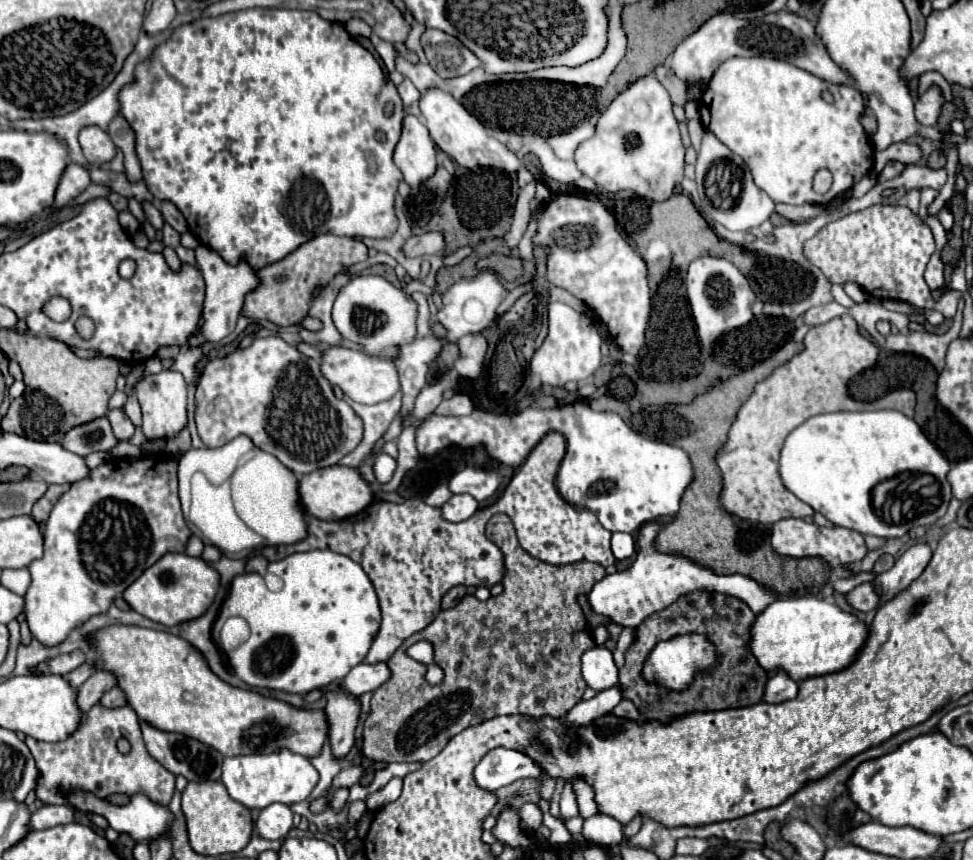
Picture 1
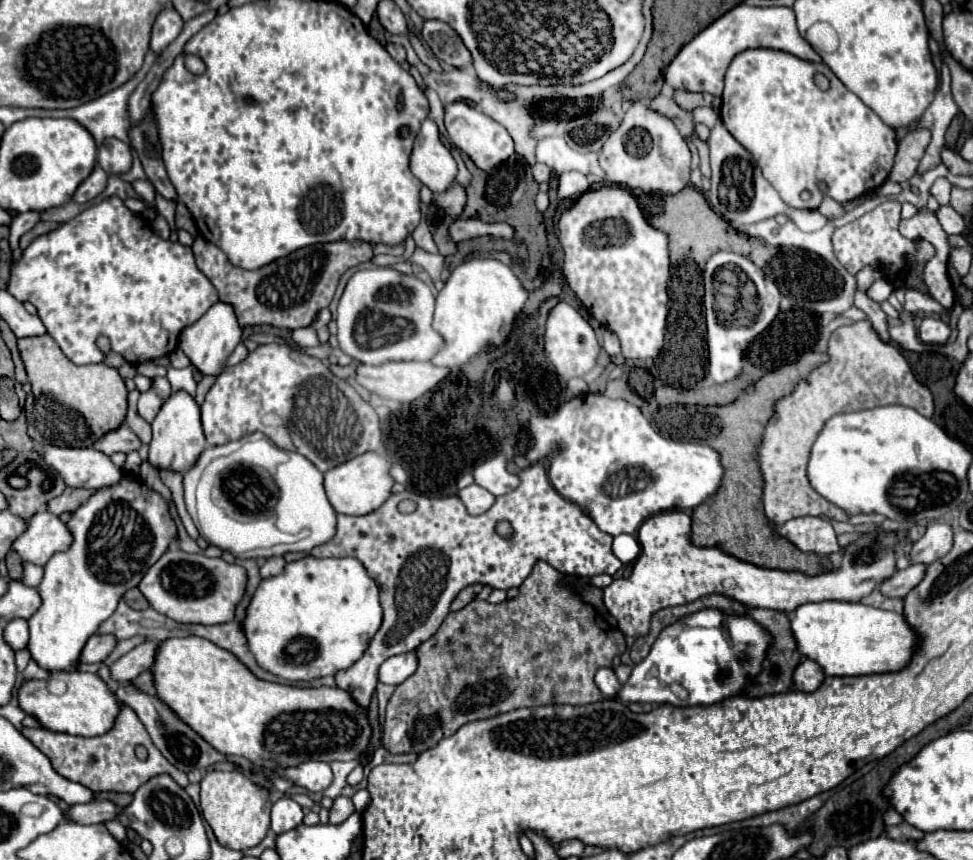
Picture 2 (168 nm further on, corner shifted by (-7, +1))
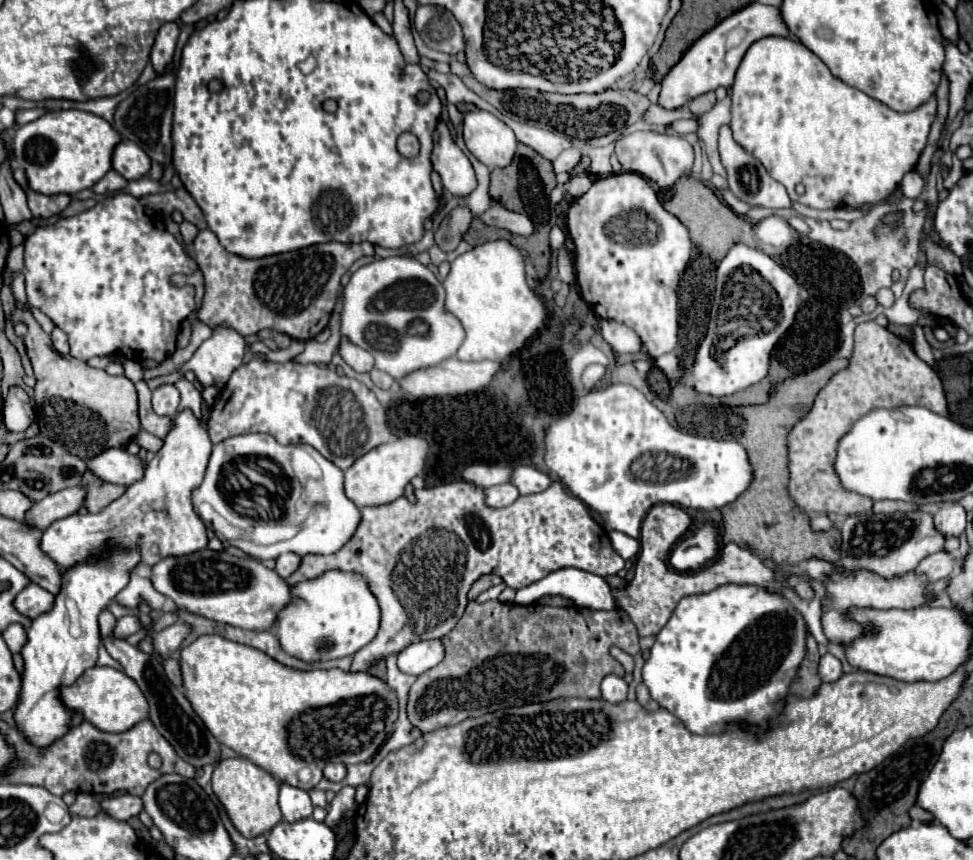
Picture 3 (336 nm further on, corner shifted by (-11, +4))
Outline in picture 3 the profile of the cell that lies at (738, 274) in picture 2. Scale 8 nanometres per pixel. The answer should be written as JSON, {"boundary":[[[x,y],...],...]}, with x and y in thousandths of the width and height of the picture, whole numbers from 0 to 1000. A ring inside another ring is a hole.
{"boundary":[[[764,283],[753,285],[735,315],[735,341],[729,362],[727,387],[716,406],[712,422],[714,452],[718,457],[743,462],[743,459],[753,459],[782,443],[790,429],[790,410],[797,403],[799,394],[815,378],[819,357],[821,357],[821,334],[805,310],[801,310],[790,297],[778,290],[772,290]]]}

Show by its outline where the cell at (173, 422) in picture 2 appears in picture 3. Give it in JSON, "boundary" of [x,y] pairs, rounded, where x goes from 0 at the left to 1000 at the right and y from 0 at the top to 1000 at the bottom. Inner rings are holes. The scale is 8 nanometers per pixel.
{"boundary":[[[196,476],[184,478],[176,487],[176,499],[168,510],[168,520],[151,538],[147,557],[133,564],[131,571],[104,597],[77,597],[52,608],[42,622],[42,641],[50,650],[57,650],[63,662],[69,662],[77,655],[100,650],[108,634],[143,634],[147,648],[145,655],[149,657],[159,657],[174,645],[192,645],[211,638],[211,610],[198,594],[196,571],[207,564],[215,529],[217,513],[207,490]]]}

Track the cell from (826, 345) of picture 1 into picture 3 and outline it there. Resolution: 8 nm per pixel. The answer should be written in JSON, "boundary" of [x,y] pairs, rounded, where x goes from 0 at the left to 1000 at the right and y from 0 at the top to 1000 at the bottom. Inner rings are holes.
{"boundary":[[[889,373],[889,376],[879,380],[879,401],[877,401],[877,413],[873,417],[873,424],[868,429],[860,431],[852,441],[852,445],[840,457],[831,480],[825,487],[821,487],[821,492],[817,492],[809,506],[809,520],[811,520],[811,564],[809,564],[809,571],[811,571],[811,578],[815,580],[815,585],[827,599],[836,599],[836,597],[881,599],[881,597],[895,594],[895,587],[897,587],[895,580],[885,578],[885,576],[875,573],[875,571],[868,571],[864,566],[862,555],[856,548],[858,520],[860,520],[860,513],[873,501],[873,497],[885,483],[889,483],[901,473],[918,476],[918,473],[926,473],[926,471],[949,471],[955,478],[961,478],[965,483],[973,483],[973,466],[971,466],[971,457],[969,457],[969,450],[967,450],[963,434],[951,420],[947,420],[940,413],[940,408],[934,403],[934,399],[930,399],[928,394],[914,387],[910,380],[903,380],[899,373]]]}

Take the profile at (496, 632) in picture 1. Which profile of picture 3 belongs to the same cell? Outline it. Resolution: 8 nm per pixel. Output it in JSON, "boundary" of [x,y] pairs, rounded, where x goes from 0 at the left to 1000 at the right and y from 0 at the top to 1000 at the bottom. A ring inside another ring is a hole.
{"boundary":[[[511,697],[501,699],[501,701],[490,701],[490,699],[482,699],[476,717],[472,720],[472,724],[457,738],[453,741],[455,755],[457,755],[457,764],[451,773],[447,773],[445,778],[437,780],[435,785],[429,787],[429,792],[422,797],[420,801],[420,810],[418,810],[418,834],[422,838],[424,845],[429,845],[433,852],[443,852],[468,841],[474,841],[476,836],[482,834],[492,834],[505,827],[513,827],[513,824],[521,824],[521,822],[535,822],[542,817],[556,817],[556,815],[564,815],[564,813],[572,813],[572,810],[597,810],[597,813],[616,813],[618,803],[616,803],[616,794],[622,785],[626,783],[634,783],[636,787],[642,785],[638,771],[634,766],[630,766],[626,762],[626,755],[630,750],[634,750],[636,755],[640,755],[646,762],[657,759],[657,738],[653,727],[649,724],[649,720],[638,720],[638,715],[618,715],[618,717],[597,717],[597,710],[593,706],[560,706],[560,703],[531,703],[531,701],[515,701]]]}

